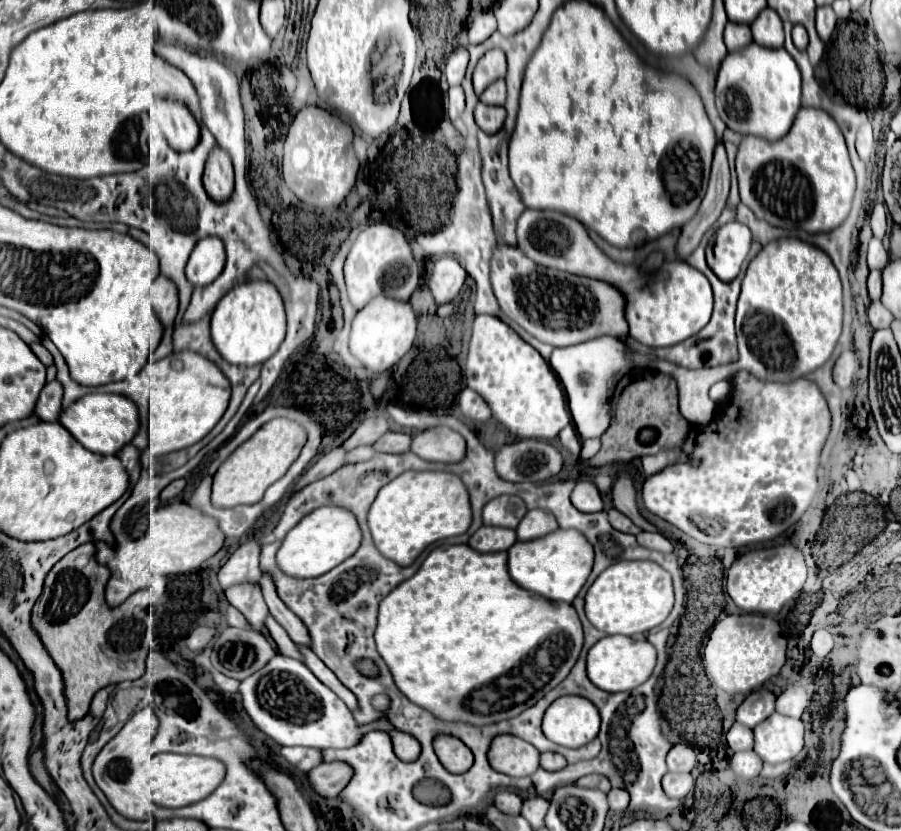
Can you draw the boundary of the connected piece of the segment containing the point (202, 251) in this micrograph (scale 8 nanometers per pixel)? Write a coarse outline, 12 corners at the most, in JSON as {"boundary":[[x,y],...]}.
{"boundary":[[219,237],[201,239],[187,263],[187,279],[209,285],[225,267]]}

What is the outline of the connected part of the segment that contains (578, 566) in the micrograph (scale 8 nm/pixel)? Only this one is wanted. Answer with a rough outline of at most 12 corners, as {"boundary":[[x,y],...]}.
{"boundary":[[577,529],[517,541],[509,575],[571,603],[593,567]]}

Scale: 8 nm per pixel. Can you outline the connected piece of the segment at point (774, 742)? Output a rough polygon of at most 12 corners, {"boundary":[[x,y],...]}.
{"boundary":[[781,713],[755,731],[765,763],[783,763],[803,751],[801,719]]}

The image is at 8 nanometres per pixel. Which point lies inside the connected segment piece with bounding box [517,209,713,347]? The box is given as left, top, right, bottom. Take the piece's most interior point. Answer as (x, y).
(663, 309)

